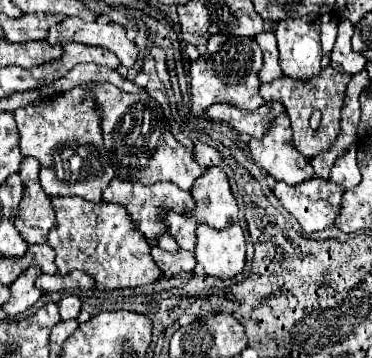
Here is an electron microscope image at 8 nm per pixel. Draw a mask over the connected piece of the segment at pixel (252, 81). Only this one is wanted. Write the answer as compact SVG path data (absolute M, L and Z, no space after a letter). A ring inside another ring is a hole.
M213 35L207 43L207 53L191 63L191 97L209 99L213 103L229 103L239 109L259 109L263 97L259 95L259 69L263 67L263 53L251 37Z

